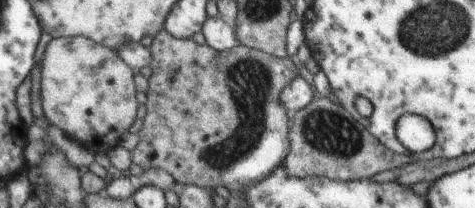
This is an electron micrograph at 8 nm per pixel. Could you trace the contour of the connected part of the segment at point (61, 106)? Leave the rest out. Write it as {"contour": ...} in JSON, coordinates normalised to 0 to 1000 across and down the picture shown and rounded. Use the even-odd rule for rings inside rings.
{"contour":[[[187,183],[109,188],[97,221],[88,327],[88,500],[93,558],[133,625],[149,668],[166,678],[187,721],[221,731],[253,697],[257,654],[286,587],[286,413],[282,337],[242,240]]]}

